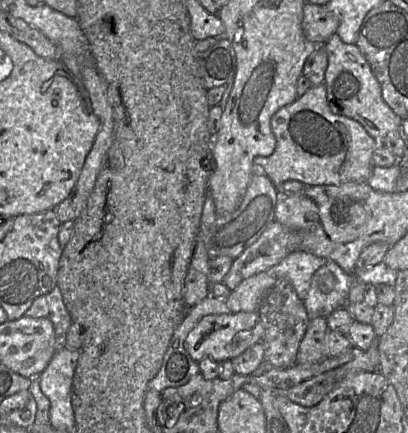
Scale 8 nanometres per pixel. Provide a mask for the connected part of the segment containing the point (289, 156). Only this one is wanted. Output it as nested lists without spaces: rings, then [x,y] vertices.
[[[324,84],[313,86],[294,102],[283,106],[271,117],[276,147],[268,157],[254,158],[256,170],[270,178],[275,187],[288,180],[304,185],[341,185],[366,183],[372,170],[372,155],[378,142],[356,120],[334,114]]]

